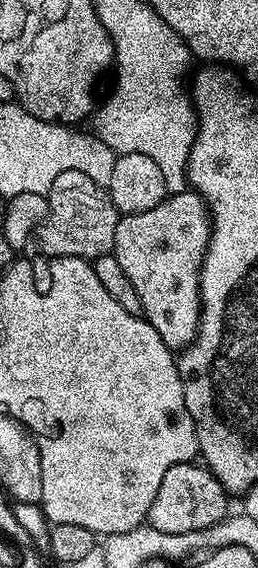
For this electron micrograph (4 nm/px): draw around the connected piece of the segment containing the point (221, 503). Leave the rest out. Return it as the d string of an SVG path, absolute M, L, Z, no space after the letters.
M199 463L174 465L169 467L169 471L165 471L165 477L157 487L157 495L147 512L146 524L169 535L181 535L185 531L201 531L205 527L213 527L228 516L227 500L229 500L227 491L211 474L210 469Z

